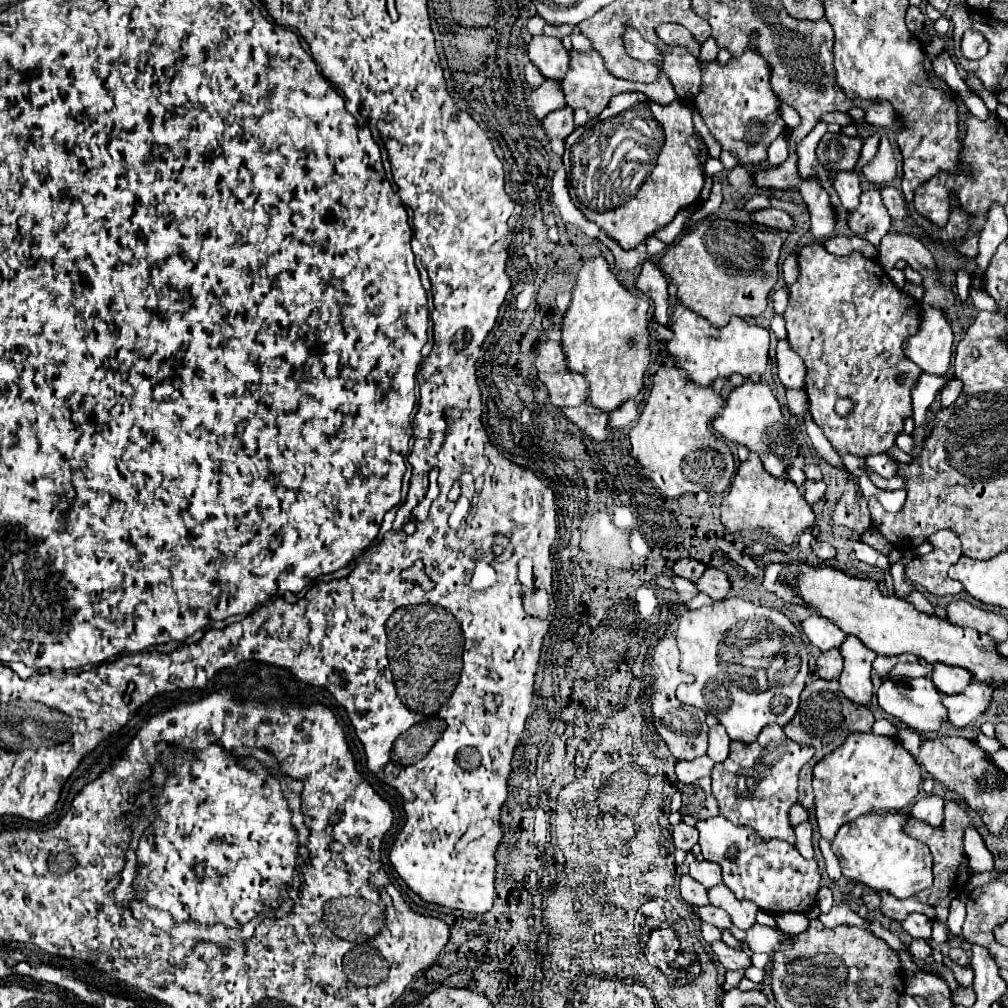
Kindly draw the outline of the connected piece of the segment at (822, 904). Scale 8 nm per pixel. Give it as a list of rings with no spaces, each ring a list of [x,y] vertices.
[[[822,888],[820,896],[818,896],[818,908],[820,912],[830,912],[830,908],[834,906],[834,896],[830,888]]]

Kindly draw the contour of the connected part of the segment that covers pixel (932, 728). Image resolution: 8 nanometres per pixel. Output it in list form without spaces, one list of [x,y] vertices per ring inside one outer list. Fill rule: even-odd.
[[[894,676],[886,678],[882,686],[878,688],[878,704],[898,720],[902,720],[906,726],[918,730],[918,732],[936,732],[942,724],[948,722],[948,710],[942,704],[942,692],[932,684],[930,678],[906,678],[906,676]]]

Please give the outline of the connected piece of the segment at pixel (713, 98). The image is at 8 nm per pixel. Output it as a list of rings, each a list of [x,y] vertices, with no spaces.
[[[752,32],[746,52],[726,64],[712,60],[702,68],[700,92],[692,98],[710,134],[722,146],[736,154],[744,166],[758,166],[768,158],[768,146],[786,134],[786,124],[780,116],[780,98],[770,84],[770,64],[758,52],[758,32]]]

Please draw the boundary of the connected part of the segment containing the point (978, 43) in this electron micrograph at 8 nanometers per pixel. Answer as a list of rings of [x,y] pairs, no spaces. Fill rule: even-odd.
[[[967,30],[962,37],[961,50],[966,58],[985,56],[988,52],[988,47],[988,41],[980,32]]]

